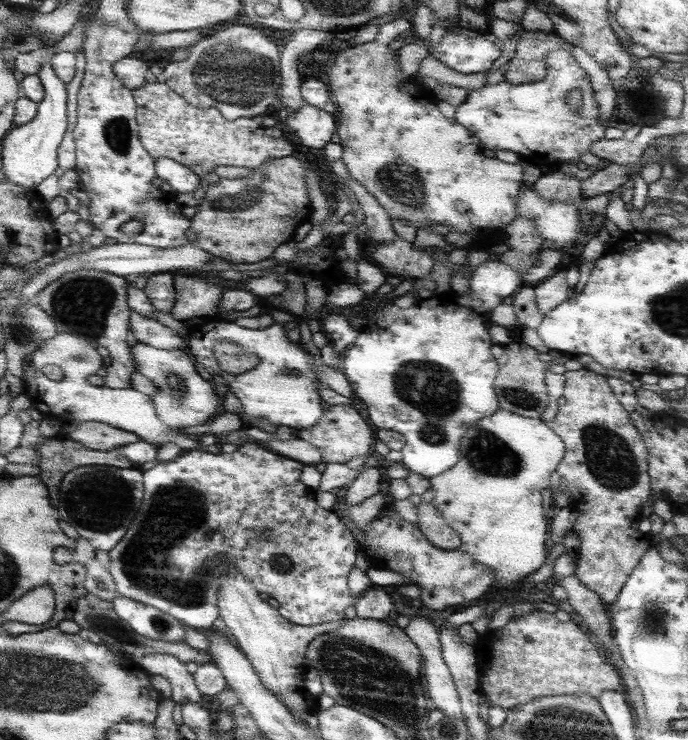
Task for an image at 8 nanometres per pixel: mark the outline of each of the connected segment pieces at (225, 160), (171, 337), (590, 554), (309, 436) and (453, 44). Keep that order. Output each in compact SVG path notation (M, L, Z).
M146 81L133 90L137 104L135 119L142 147L154 160L170 158L187 166L200 178L214 172L217 166L256 168L268 158L291 156L292 143L288 134L277 139L268 137L259 120L237 118L226 120L217 108L198 108L186 102L166 83Z
M137 312L129 316L129 328L138 343L159 350L180 350L185 348L180 333L162 325L156 319L144 318Z
M586 368L566 371L562 376L562 397L566 399L566 403L559 406L554 420L546 424L565 444L565 453L556 467L556 472L560 475L560 483L566 485L566 489L572 494L574 509L578 512L572 528L578 533L580 540L575 575L606 605L610 605L615 602L634 567L651 548L650 543L644 540L645 535L638 529L640 520L644 517L640 513L642 503L654 498L651 478L647 471L648 451L640 433L630 421L630 415L614 397L614 392L606 382L606 376L599 376Z
M328 406L324 408L322 418L318 420L308 430L298 430L298 438L306 440L315 446L323 456L323 462L344 464L356 456L366 456L373 452L372 428L368 426L368 421L351 406Z
M445 33L440 42L434 42L434 46L429 47L429 54L441 60L448 68L461 72L462 74L474 74L474 72L484 72L491 68L495 59L501 56L501 51L490 38L475 37L470 34Z

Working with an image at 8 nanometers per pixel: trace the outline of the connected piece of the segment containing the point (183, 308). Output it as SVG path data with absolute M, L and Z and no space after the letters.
M178 275L173 279L175 301L171 314L176 320L187 321L190 317L214 314L223 293L220 286L192 275Z

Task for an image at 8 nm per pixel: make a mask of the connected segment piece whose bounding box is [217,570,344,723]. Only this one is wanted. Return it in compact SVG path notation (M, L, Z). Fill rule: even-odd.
M233 570L223 578L217 603L220 618L224 620L229 633L234 636L238 648L248 657L262 684L273 692L298 720L306 723L306 718L313 709L304 695L305 674L308 671L305 652L308 643L324 632L336 630L344 624L343 621L315 626L294 625L282 618L278 609L272 607L268 600L260 598L260 593L245 581L239 572Z

